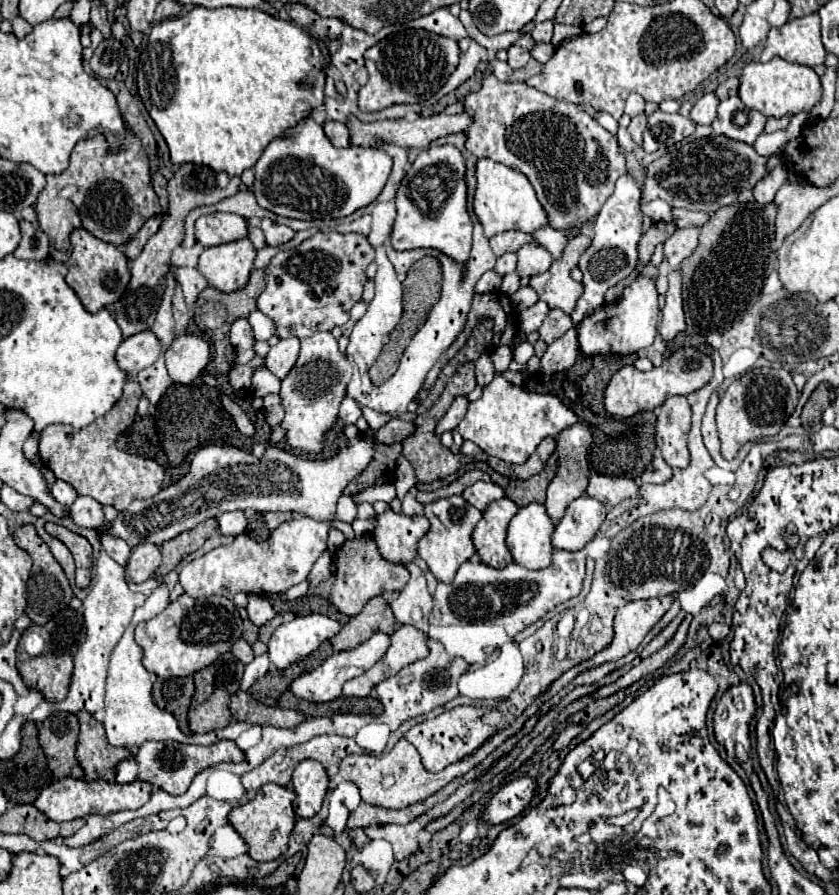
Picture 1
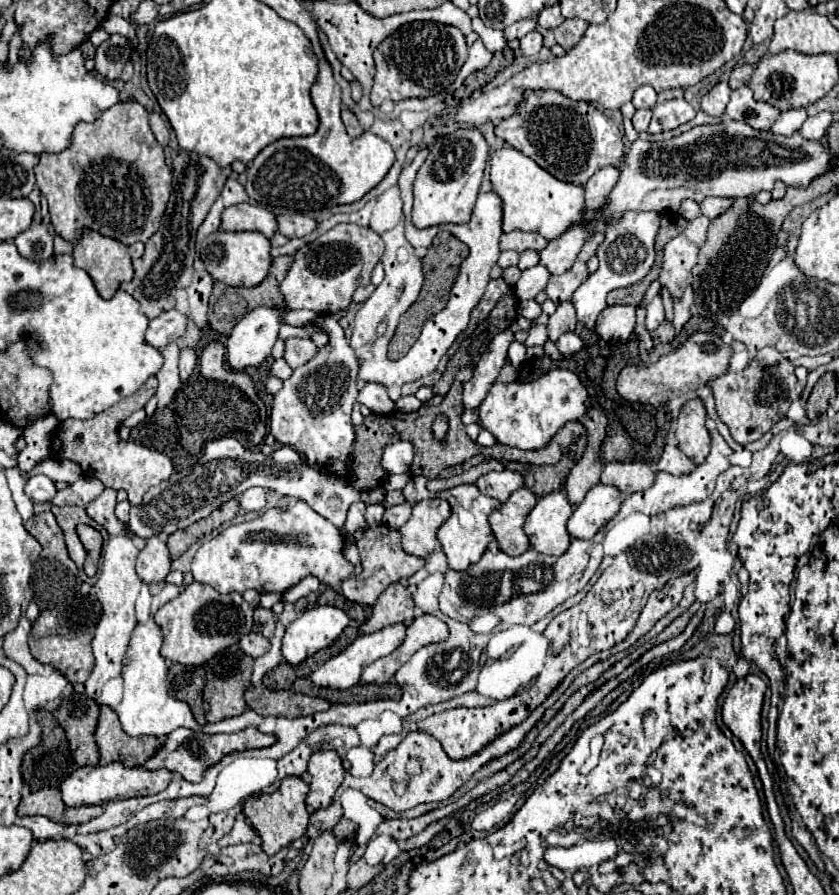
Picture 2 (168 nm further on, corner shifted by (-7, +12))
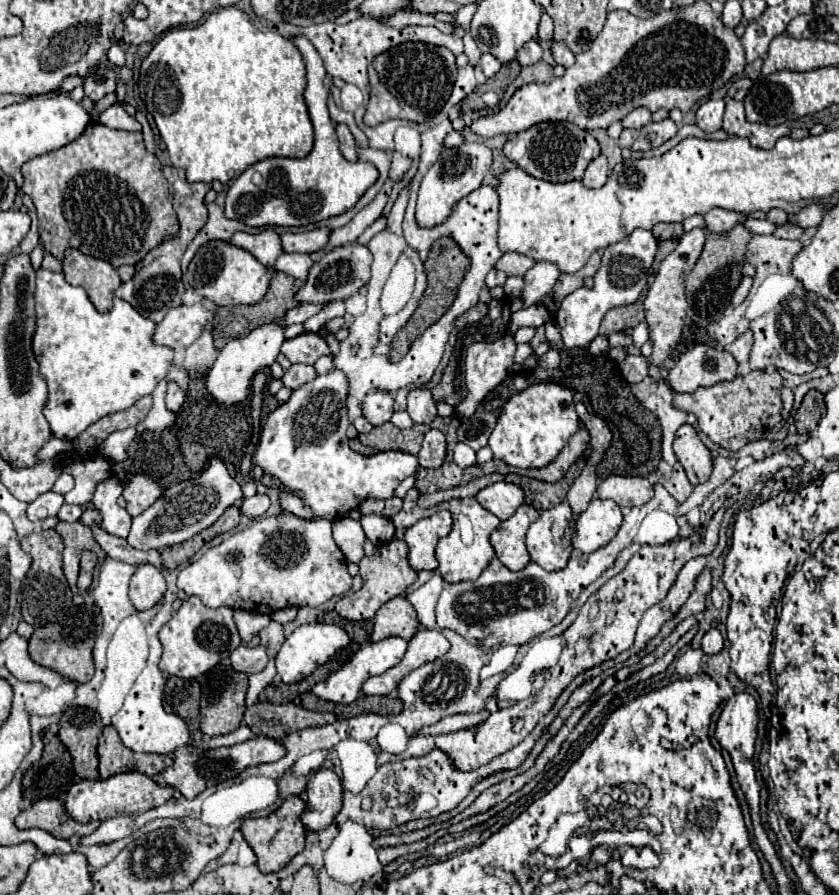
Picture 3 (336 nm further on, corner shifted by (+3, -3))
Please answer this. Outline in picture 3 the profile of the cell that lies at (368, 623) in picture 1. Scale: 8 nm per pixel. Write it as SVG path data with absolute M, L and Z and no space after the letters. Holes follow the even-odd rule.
M396 596L376 612L372 640L376 642L390 636L410 640L416 634L416 630L418 630L418 618L414 606L406 600L406 596Z

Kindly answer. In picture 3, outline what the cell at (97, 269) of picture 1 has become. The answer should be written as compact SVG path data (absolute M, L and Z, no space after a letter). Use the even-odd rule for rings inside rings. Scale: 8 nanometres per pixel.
M74 248L66 250L62 264L66 282L82 286L98 312L108 312L112 308L114 292L122 284L118 270L112 268L112 264L86 256Z

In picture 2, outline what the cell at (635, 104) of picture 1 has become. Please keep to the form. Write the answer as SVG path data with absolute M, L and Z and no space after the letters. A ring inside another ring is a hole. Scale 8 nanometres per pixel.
M642 85L634 91L632 103L636 109L652 109L656 105L656 91L650 85Z

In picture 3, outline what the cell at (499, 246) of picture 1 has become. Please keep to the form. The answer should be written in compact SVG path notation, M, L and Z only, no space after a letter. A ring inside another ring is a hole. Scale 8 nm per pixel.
M508 252L496 262L496 268L506 272L506 276L524 276L532 266L534 266L532 258L516 254L516 252Z

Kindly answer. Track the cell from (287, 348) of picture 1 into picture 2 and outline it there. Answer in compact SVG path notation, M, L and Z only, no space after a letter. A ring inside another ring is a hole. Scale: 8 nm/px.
M290 337L290 339L286 339L284 359L292 369L296 369L298 365L304 365L306 361L310 361L310 357L314 357L316 351L318 351L318 347L312 343L312 339Z

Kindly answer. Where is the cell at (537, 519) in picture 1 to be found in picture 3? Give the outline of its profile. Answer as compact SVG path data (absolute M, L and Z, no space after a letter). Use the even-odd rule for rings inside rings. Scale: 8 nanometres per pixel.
M568 502L548 508L530 526L526 534L526 548L536 564L544 570L562 570L572 552L572 536L576 532L576 516Z

